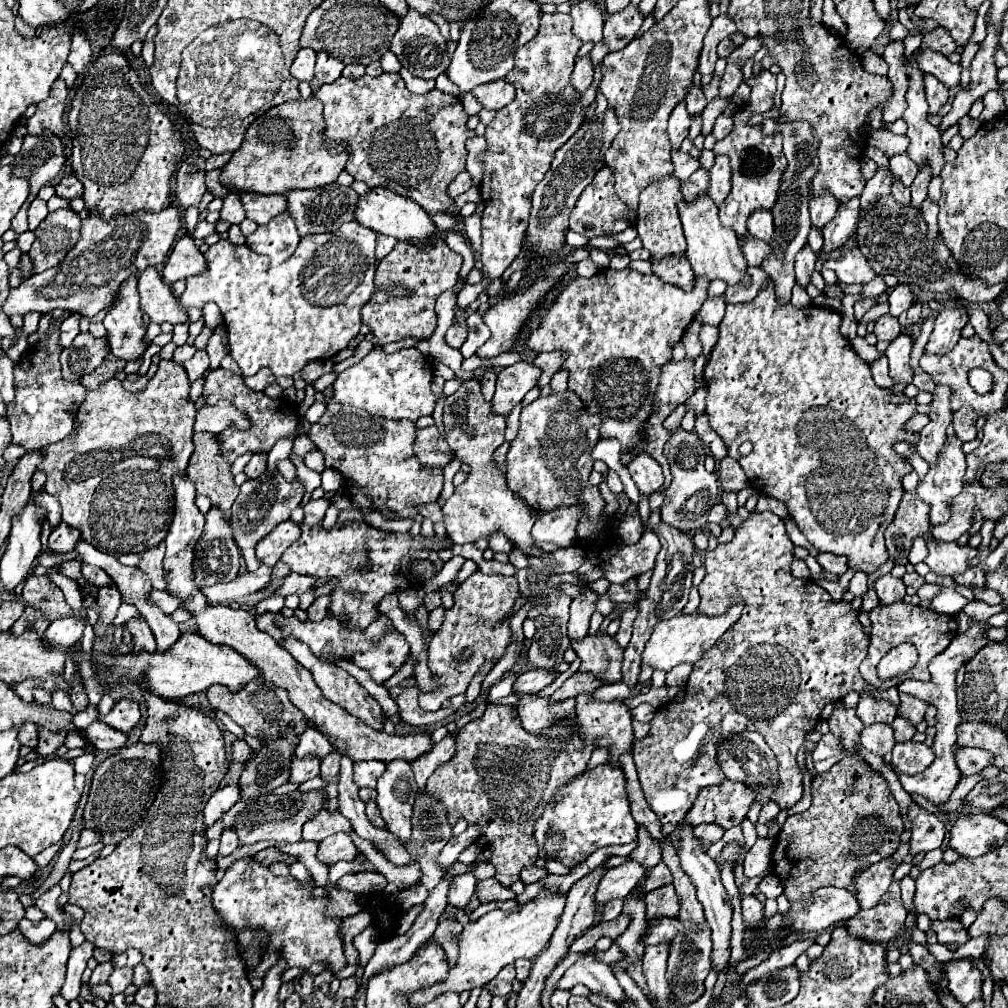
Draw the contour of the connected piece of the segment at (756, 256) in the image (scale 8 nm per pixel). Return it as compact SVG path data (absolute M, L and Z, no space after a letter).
M745 237L745 243L741 245L741 251L747 259L748 266L759 267L767 255L771 253L771 247L764 241L755 237Z

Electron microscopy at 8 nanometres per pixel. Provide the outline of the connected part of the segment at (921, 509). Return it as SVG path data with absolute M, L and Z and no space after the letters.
M905 491L901 505L897 509L897 515L885 531L885 543L889 558L879 571L875 571L875 575L869 577L869 583L873 583L879 575L889 573L895 566L895 560L899 557L905 557L911 551L913 539L917 535L925 535L927 529L929 529L929 507L927 507L927 503L923 503L915 493Z

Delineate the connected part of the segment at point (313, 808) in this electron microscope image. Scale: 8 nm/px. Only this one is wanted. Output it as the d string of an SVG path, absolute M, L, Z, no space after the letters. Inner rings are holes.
M313 789L313 791L293 791L293 793L285 793L285 795L261 795L257 799L249 799L243 801L239 799L225 815L225 827L233 827L239 835L241 845L253 845L257 841L265 841L265 839L273 839L273 841L287 841L287 843L295 843L301 841L301 829L307 821L311 821L325 805L327 799L327 791L321 789Z

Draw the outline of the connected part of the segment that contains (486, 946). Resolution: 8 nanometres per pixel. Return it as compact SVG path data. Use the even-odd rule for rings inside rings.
M547 885L539 891L539 895L521 905L519 911L491 911L483 915L477 923L467 923L459 937L459 963L449 969L449 977L443 983L433 987L425 987L409 997L411 1007L419 1007L441 993L455 991L461 993L465 989L475 989L487 985L503 967L515 963L517 959L533 959L541 953L541 949L549 943L559 917L565 907L565 893L559 889L549 889Z

